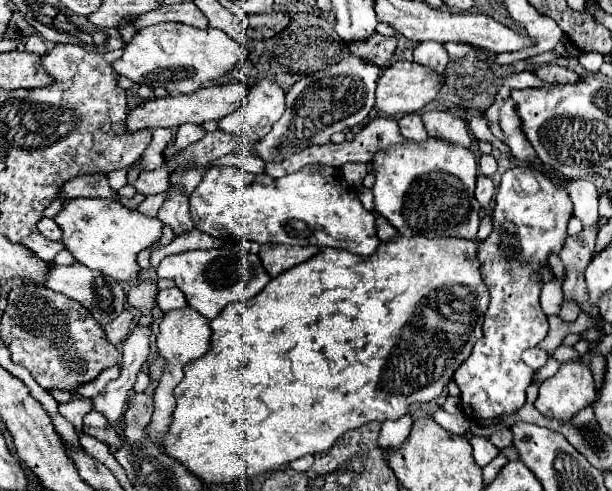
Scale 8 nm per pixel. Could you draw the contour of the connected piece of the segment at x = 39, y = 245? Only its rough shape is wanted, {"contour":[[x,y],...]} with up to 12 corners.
{"contour":[[40,234],[20,240],[40,260],[52,262],[64,244],[50,242]]}

